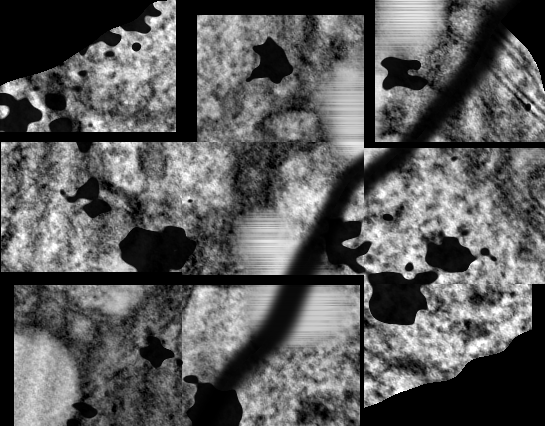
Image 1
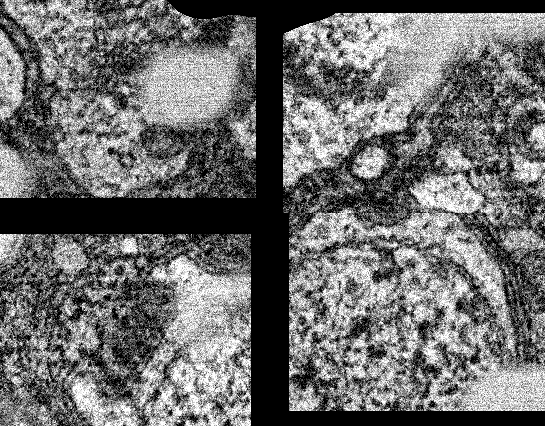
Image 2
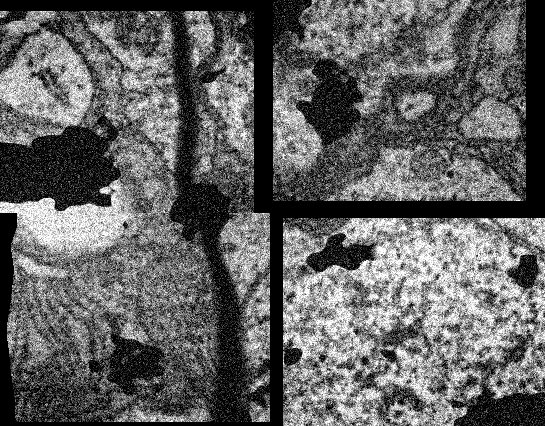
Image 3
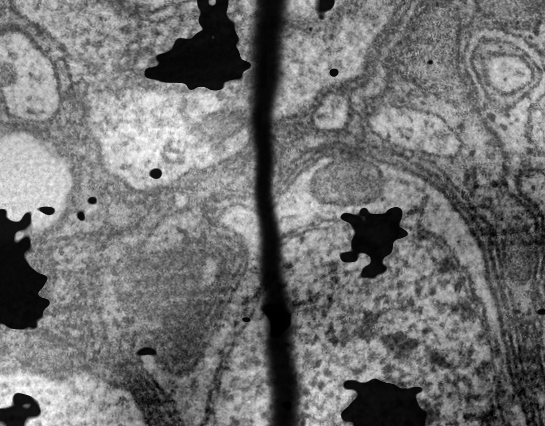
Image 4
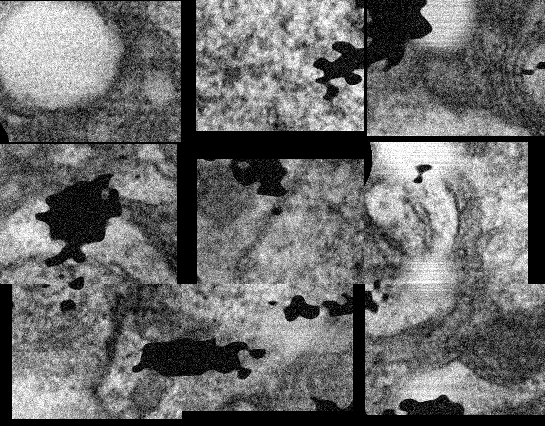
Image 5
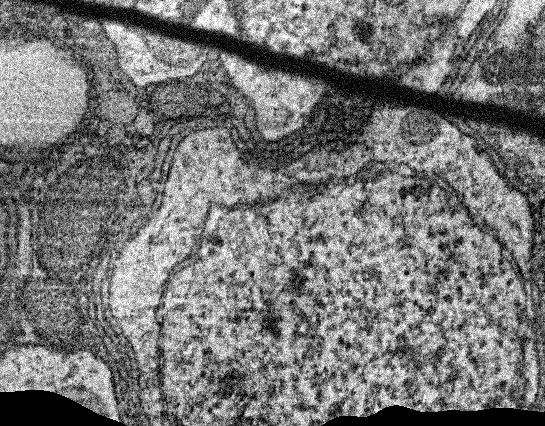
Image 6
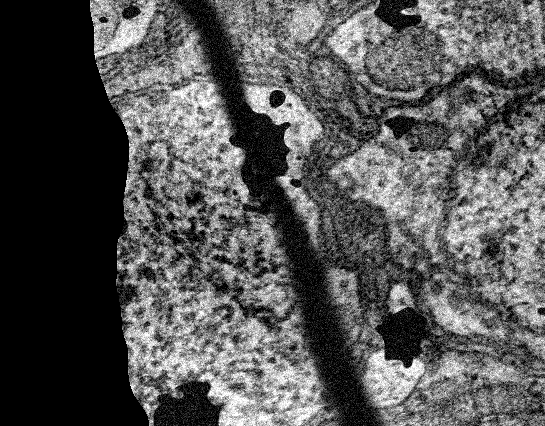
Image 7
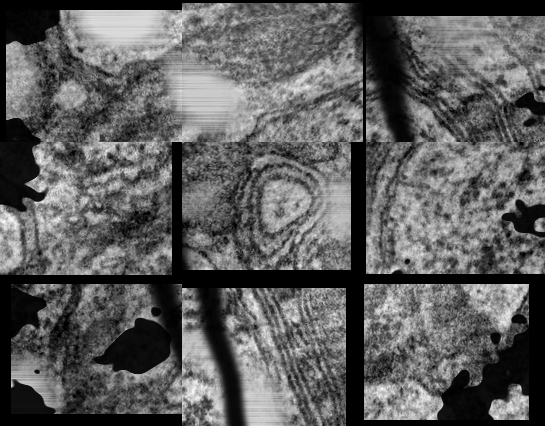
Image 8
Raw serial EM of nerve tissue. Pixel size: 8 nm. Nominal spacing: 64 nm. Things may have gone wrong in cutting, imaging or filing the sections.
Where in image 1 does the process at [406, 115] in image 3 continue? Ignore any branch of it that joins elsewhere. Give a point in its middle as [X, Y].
[295, 126]

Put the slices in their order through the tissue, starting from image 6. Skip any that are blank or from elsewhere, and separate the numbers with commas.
6, 7, 3, 1, 5, 2, 4, 8

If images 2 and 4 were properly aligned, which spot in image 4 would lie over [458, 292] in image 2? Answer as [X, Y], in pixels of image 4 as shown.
[438, 263]

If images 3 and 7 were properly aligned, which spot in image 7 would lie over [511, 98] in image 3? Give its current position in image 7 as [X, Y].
[422, 386]

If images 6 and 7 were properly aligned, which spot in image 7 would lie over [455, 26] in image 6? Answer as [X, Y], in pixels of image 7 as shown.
[510, 332]

